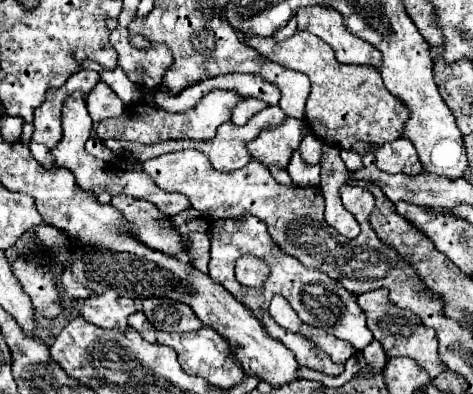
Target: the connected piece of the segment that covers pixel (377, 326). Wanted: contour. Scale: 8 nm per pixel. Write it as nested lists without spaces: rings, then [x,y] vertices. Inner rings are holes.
[[[386,288],[370,290],[370,292],[360,294],[358,296],[358,304],[360,304],[360,308],[364,310],[364,314],[368,318],[370,332],[384,346],[388,358],[408,356],[408,358],[416,360],[416,364],[420,364],[420,368],[424,368],[428,372],[428,376],[432,376],[432,378],[436,378],[440,372],[448,370],[442,364],[440,356],[438,356],[438,340],[436,340],[434,328],[426,328],[422,324],[422,320],[418,320],[418,316],[414,312],[402,310],[396,304],[392,304],[390,298],[388,298],[388,290]]]

